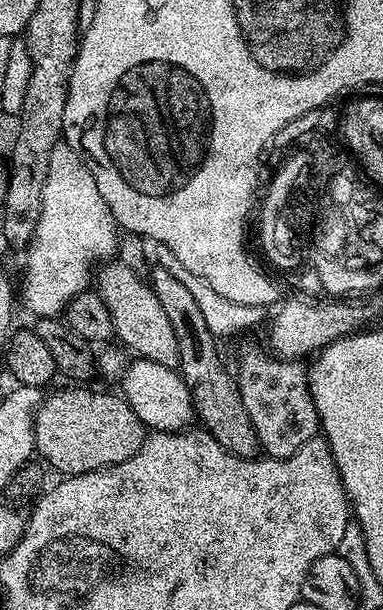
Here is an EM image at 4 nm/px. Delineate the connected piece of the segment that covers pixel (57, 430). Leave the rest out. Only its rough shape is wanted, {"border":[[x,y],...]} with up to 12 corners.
{"border":[[71,389],[35,415],[59,475],[120,465],[145,426],[122,396]]}

